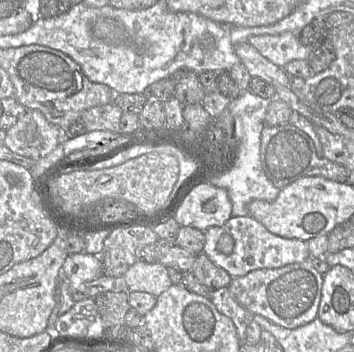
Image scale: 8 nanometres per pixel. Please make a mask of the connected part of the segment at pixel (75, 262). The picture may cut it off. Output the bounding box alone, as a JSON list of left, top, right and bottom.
[62,252,104,297]

